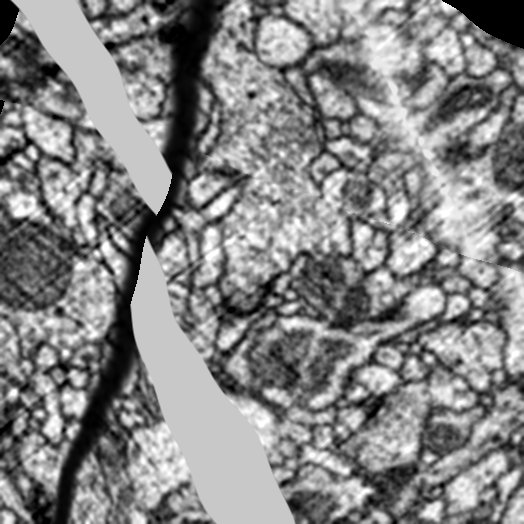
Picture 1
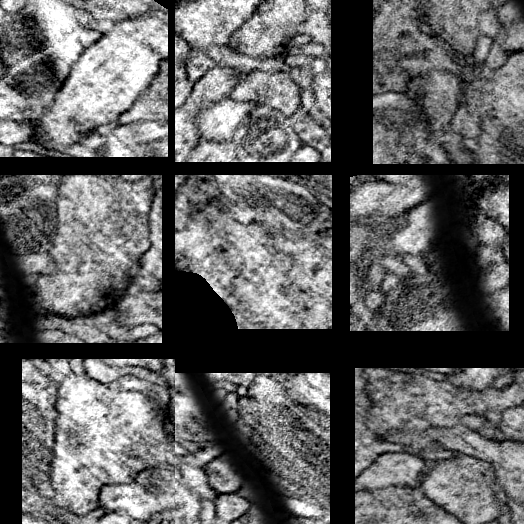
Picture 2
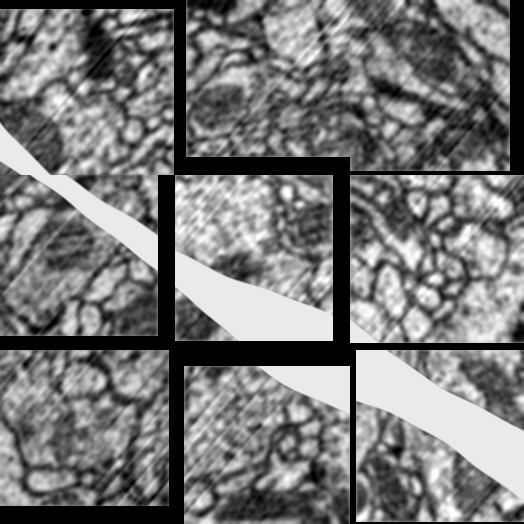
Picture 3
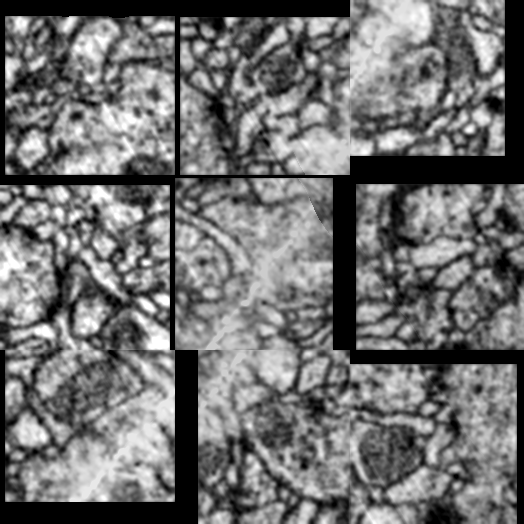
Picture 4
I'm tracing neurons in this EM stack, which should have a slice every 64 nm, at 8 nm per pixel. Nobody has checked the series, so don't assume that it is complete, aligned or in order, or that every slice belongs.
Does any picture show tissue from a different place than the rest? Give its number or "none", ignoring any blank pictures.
4

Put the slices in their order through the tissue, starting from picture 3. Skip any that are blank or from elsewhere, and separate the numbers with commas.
3, 1, 2

